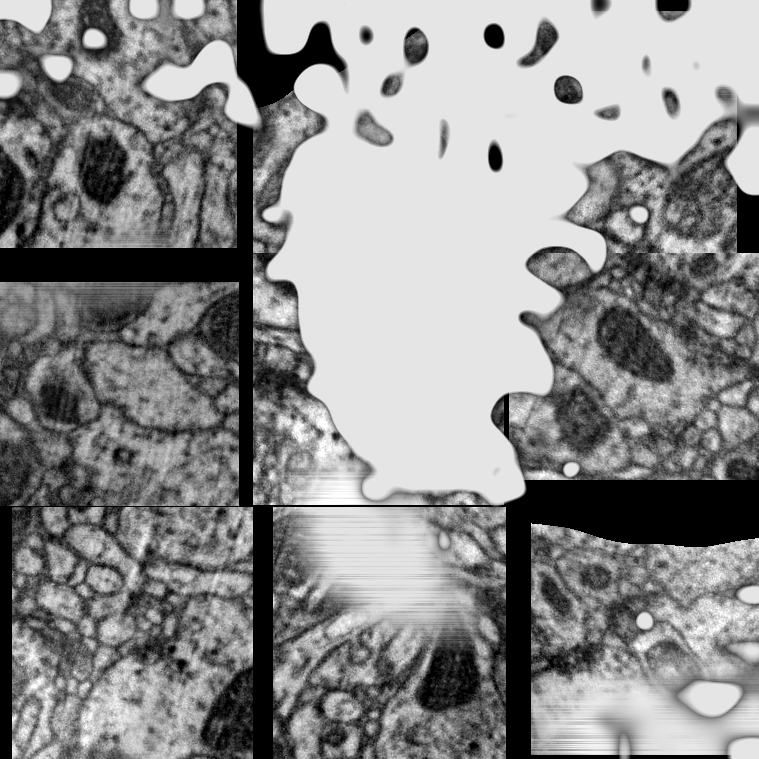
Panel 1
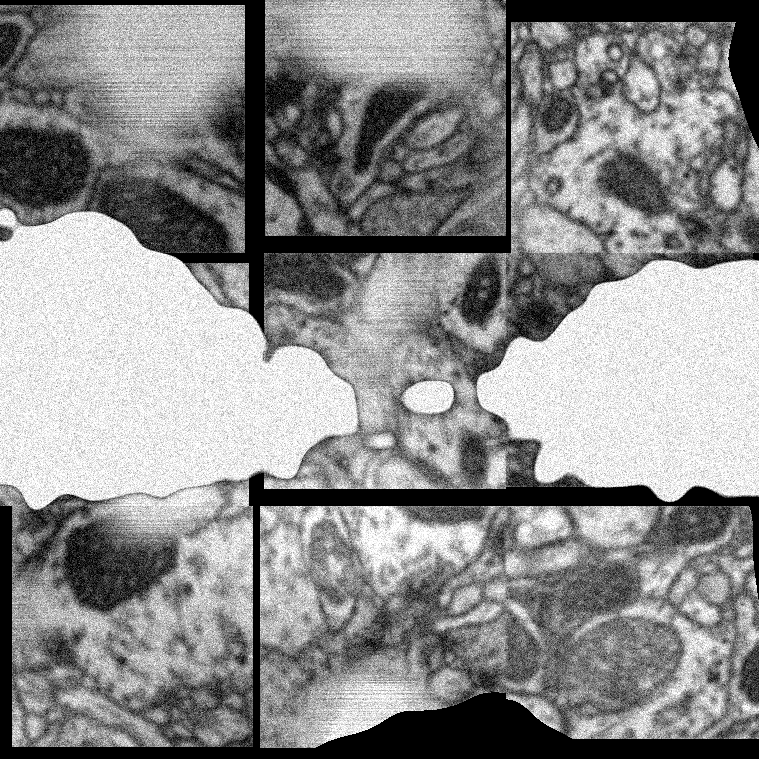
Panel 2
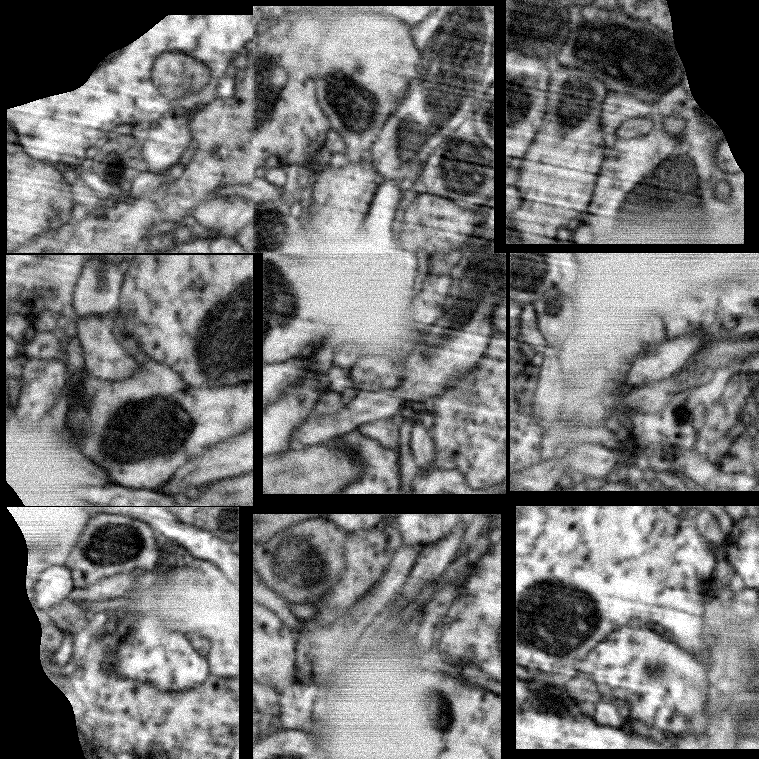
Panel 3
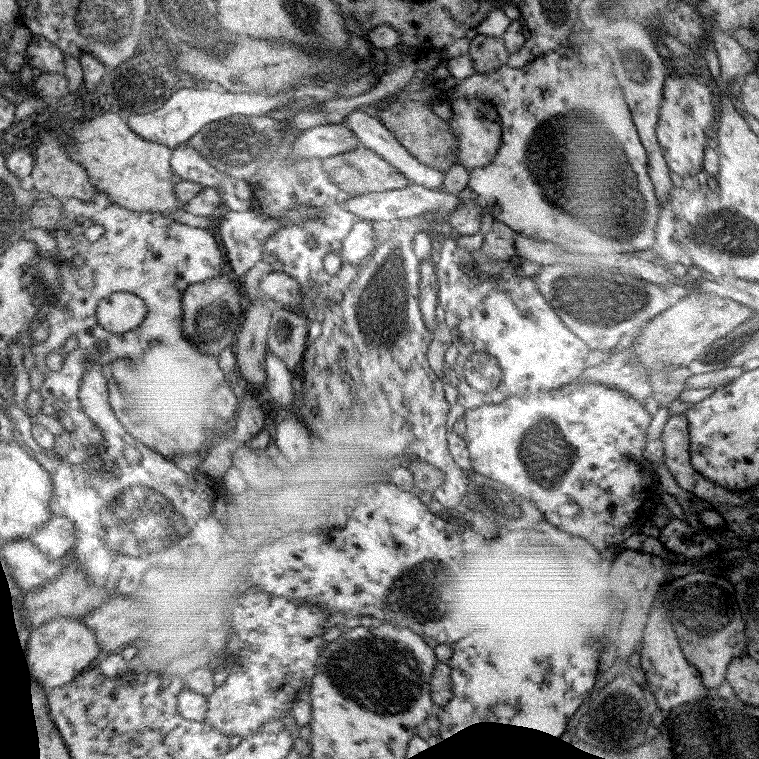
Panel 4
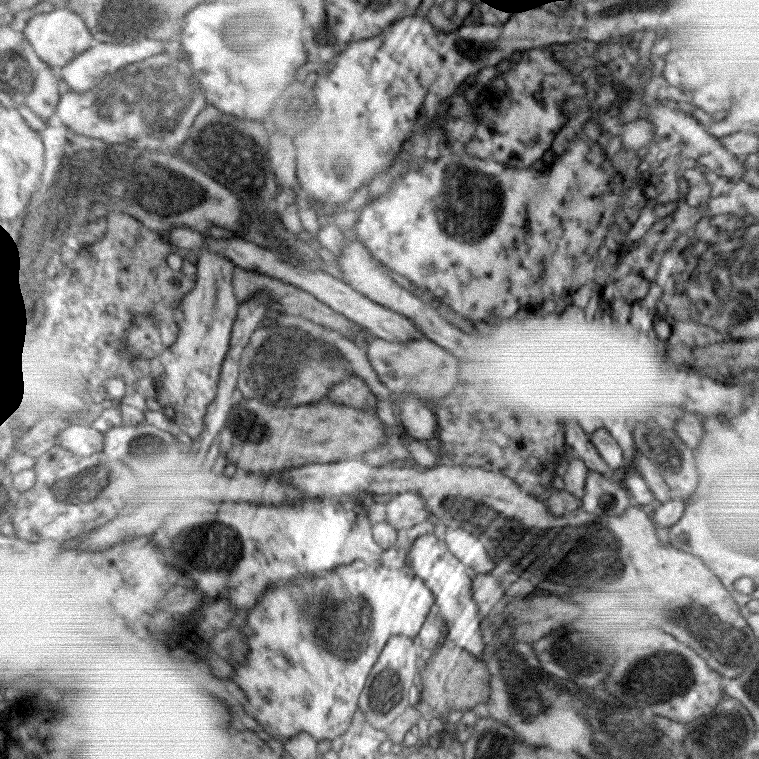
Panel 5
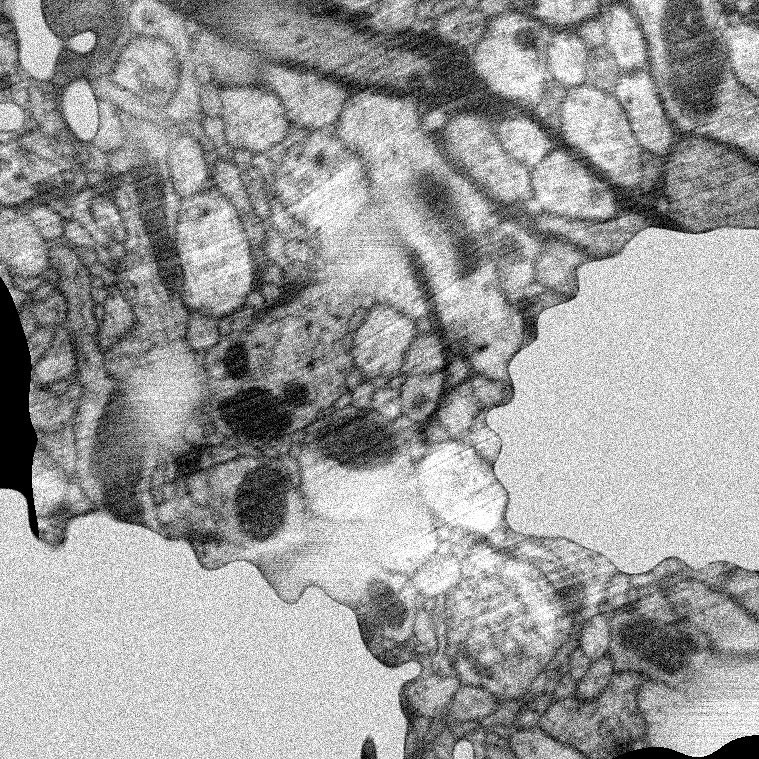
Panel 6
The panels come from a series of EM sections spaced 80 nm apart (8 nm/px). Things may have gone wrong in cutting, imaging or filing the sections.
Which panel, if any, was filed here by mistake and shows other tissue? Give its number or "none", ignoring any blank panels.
6

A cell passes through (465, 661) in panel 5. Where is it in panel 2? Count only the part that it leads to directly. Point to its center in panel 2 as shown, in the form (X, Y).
(565, 257)

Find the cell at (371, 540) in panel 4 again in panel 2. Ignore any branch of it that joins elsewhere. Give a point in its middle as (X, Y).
(131, 602)

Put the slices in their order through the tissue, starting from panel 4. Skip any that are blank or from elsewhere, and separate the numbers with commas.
4, 1, 2, 3, 5

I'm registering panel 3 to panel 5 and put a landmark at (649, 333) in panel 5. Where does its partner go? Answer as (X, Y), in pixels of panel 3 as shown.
(669, 407)

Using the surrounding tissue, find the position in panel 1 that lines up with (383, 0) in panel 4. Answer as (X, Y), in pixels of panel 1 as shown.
(631, 382)

